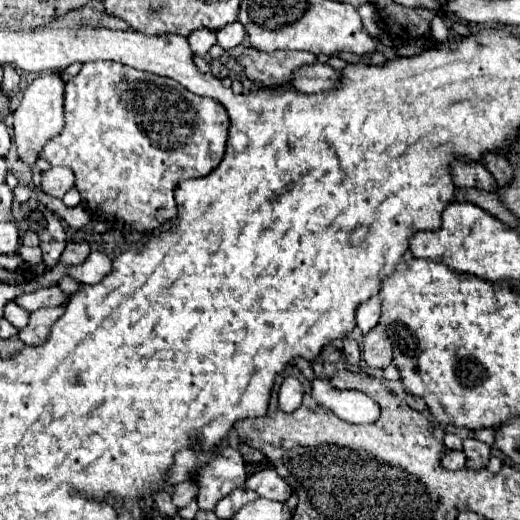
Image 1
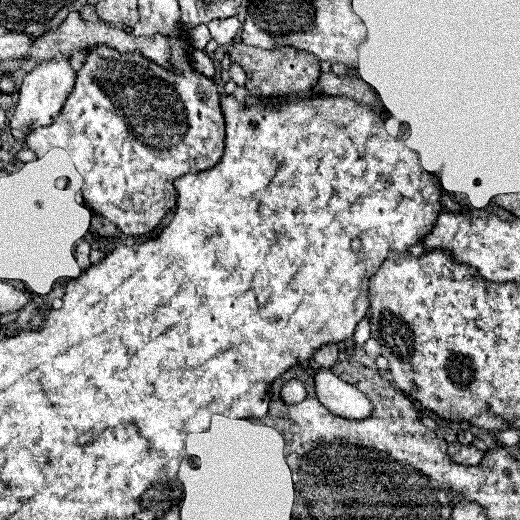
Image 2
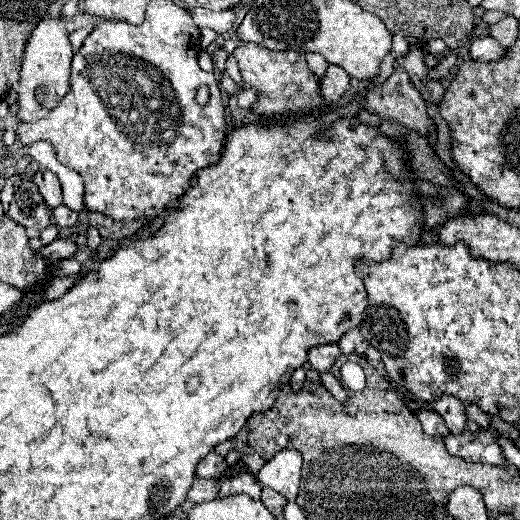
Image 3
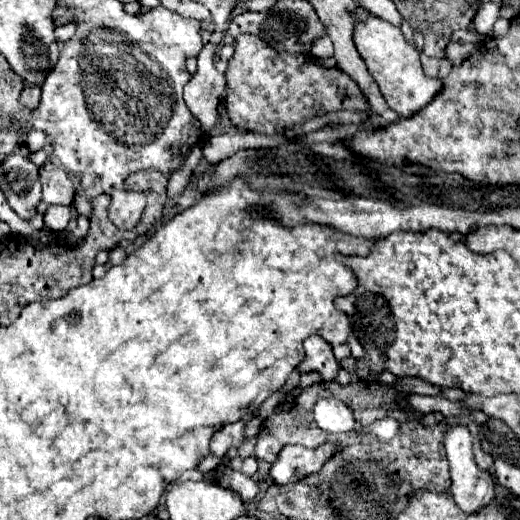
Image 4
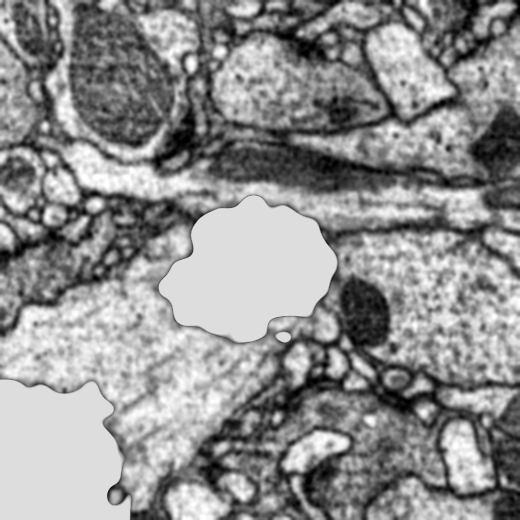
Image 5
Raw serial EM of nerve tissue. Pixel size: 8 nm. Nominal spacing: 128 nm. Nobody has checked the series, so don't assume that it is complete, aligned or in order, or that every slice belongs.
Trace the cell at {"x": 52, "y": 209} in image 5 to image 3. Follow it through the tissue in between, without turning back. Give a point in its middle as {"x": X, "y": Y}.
{"x": 63, "y": 216}

